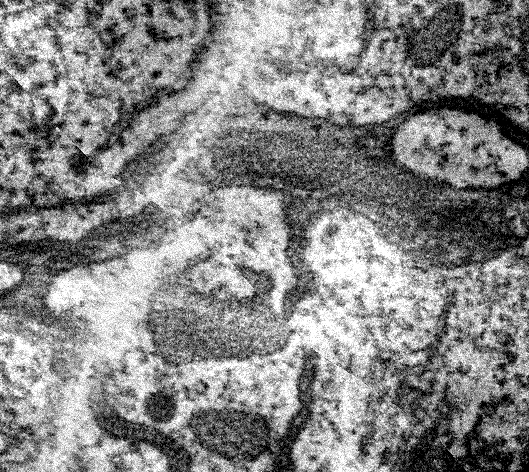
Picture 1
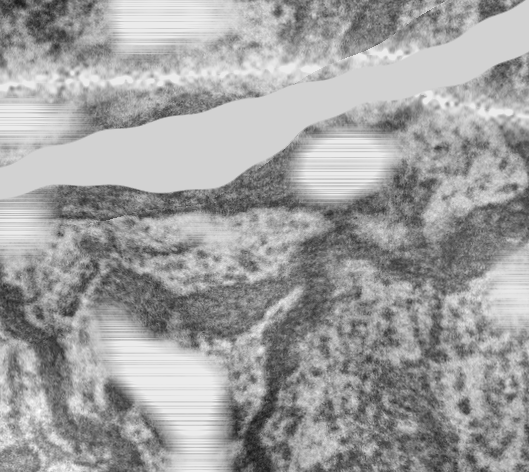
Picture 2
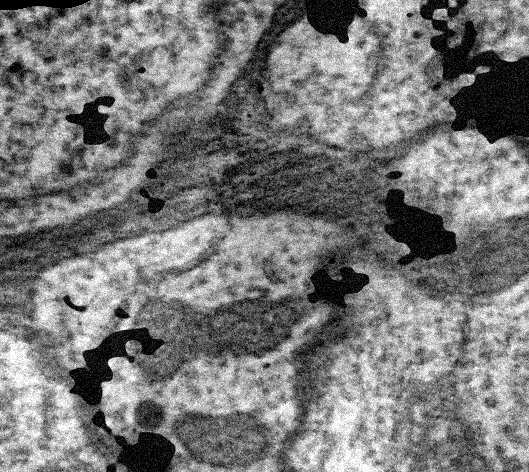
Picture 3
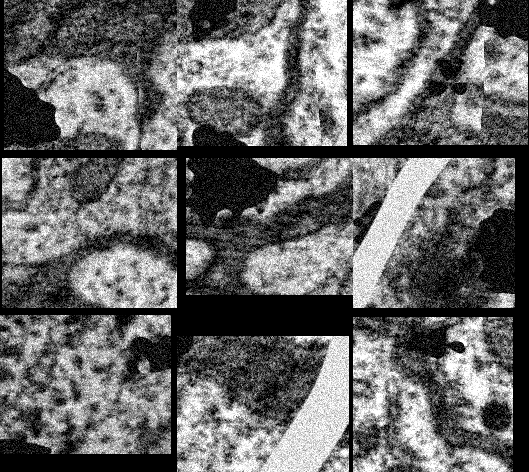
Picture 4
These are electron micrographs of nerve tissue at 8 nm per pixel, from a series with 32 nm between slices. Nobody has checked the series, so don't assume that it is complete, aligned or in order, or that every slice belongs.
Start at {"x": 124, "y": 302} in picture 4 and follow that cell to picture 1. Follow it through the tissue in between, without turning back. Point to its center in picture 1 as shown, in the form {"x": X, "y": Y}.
{"x": 461, "y": 147}

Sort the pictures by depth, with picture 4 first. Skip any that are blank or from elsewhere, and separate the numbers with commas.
4, 1, 3, 2

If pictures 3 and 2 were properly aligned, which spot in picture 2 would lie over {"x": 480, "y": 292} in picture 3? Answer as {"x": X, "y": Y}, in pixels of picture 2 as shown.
{"x": 453, "y": 276}

